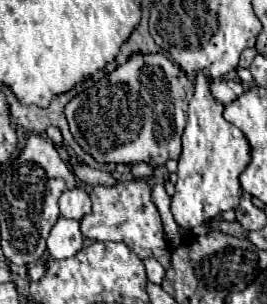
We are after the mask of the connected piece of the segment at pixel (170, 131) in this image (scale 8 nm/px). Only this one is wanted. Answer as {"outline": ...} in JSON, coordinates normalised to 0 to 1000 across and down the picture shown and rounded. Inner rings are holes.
{"outline":[[[610,174],[491,181],[423,240],[348,266],[341,286],[281,313],[243,378],[281,464],[371,536],[566,536],[610,543],[678,503],[678,438],[700,405],[700,339],[723,273]],[[506,438],[491,464],[468,451]]]}

